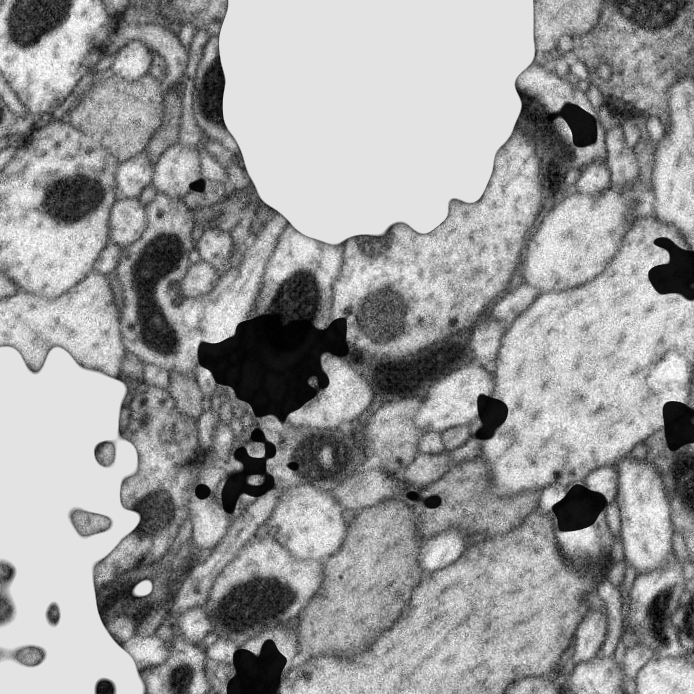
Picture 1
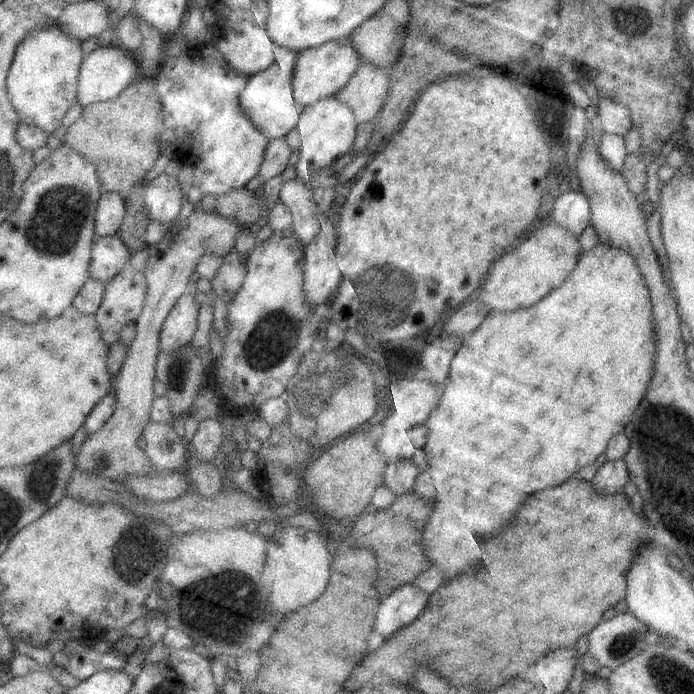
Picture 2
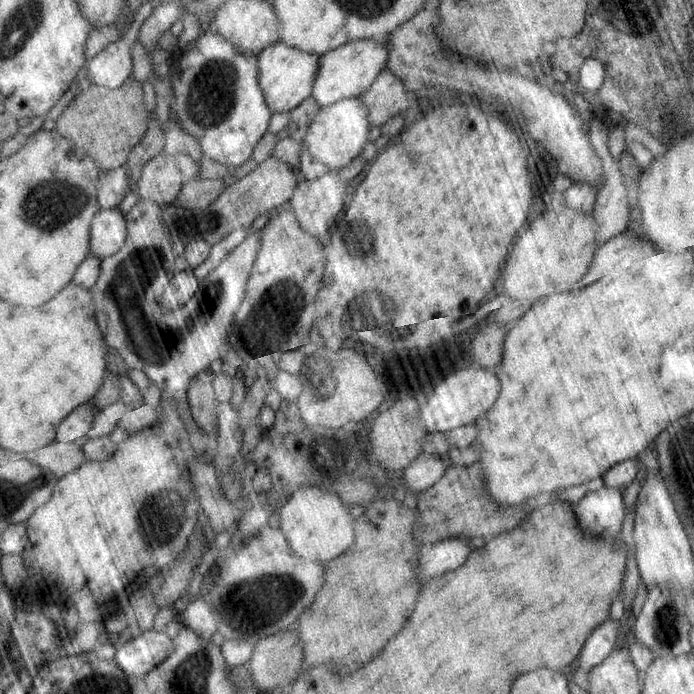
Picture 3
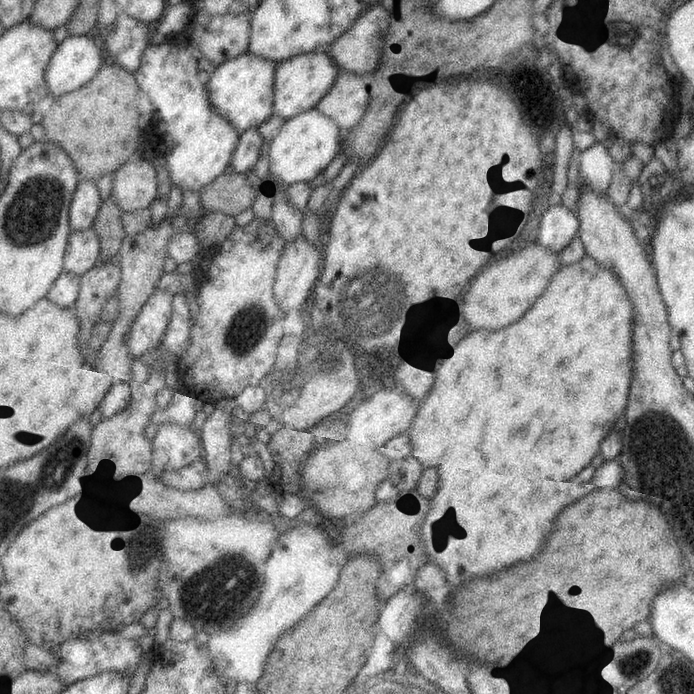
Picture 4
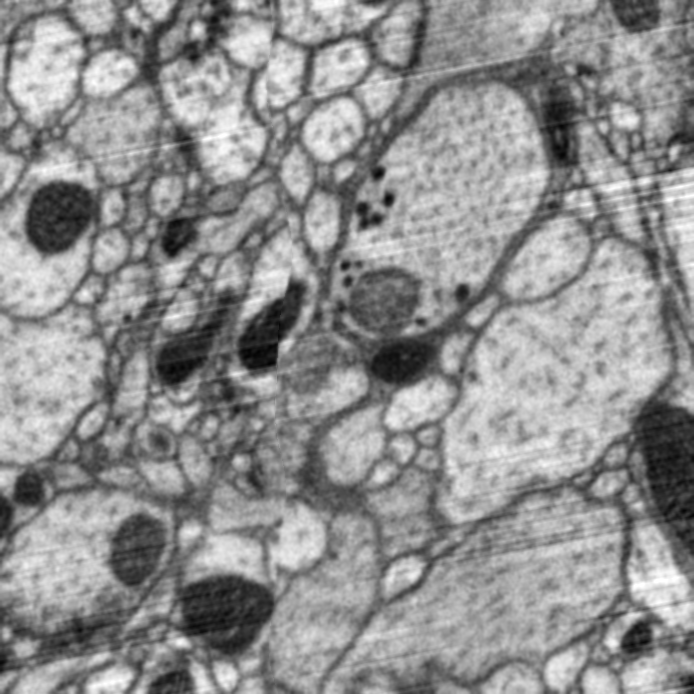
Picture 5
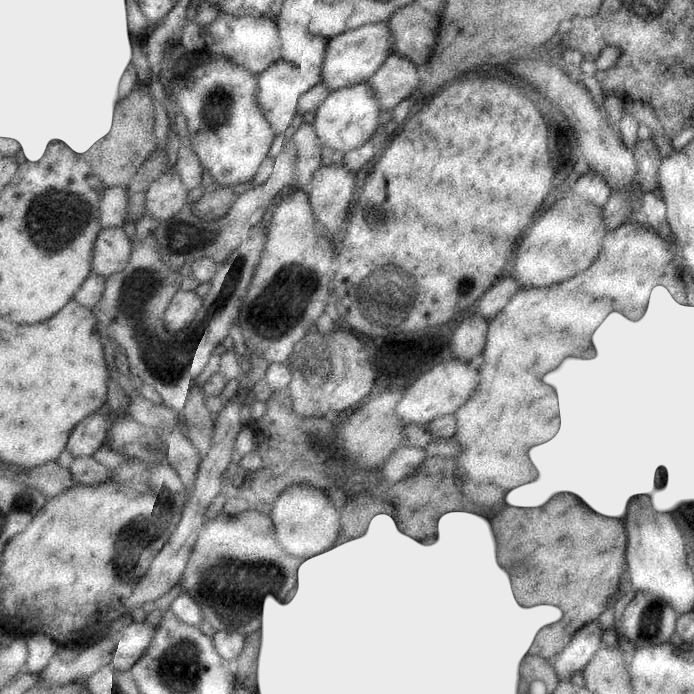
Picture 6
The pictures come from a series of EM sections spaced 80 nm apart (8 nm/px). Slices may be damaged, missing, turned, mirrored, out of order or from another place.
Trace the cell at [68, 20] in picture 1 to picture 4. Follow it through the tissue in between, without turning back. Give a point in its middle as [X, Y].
[14, 74]

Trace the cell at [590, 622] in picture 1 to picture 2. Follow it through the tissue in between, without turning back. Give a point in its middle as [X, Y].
[549, 676]

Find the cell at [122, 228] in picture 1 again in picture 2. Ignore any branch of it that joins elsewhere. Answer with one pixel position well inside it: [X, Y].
[109, 255]

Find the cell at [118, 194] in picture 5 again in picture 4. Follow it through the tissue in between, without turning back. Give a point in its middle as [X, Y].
[85, 203]

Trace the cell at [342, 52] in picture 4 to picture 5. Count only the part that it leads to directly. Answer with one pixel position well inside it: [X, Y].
[394, 41]

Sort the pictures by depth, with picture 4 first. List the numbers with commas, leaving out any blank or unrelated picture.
4, 2, 5, 6, 3, 1

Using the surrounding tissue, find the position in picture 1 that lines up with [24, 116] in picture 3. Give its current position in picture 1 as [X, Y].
[37, 112]

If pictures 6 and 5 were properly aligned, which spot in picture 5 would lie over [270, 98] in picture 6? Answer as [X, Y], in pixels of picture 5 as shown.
[273, 70]

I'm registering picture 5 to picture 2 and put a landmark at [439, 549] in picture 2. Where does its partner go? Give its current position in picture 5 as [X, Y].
[433, 527]

